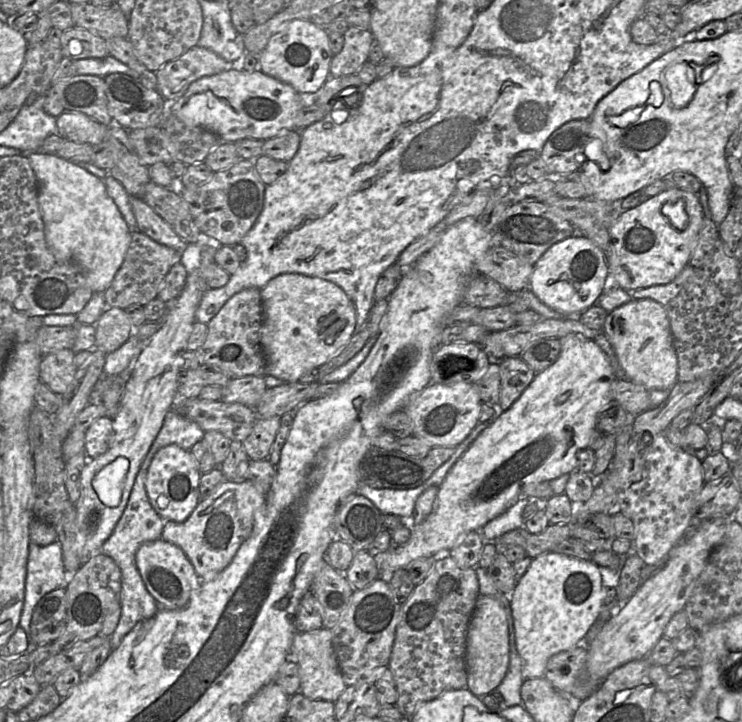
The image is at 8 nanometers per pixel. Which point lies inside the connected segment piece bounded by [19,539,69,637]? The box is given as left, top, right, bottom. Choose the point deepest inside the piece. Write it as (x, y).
(45, 567)

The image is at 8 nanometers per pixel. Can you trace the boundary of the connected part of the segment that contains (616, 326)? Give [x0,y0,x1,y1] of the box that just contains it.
[603,299,678,390]

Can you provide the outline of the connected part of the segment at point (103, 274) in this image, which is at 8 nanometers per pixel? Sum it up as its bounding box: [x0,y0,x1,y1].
[28,152,131,293]

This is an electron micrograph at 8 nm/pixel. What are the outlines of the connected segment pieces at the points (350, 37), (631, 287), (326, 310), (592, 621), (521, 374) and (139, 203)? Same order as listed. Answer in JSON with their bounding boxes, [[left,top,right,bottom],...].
[[330,26,374,77],[609,188,703,291],[260,273,355,383],[510,551,604,678],[499,357,535,410],[130,196,188,254]]

